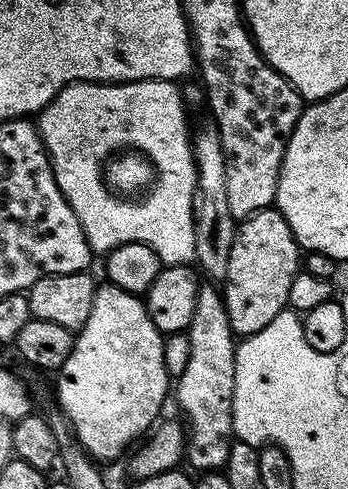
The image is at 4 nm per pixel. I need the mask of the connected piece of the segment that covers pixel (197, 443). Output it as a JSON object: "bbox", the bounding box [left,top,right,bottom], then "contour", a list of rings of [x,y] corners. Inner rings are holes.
{"bbox":[172,281,236,473],"contour":[[[206,281],[199,286],[196,309],[192,309],[192,321],[185,332],[188,337],[188,366],[184,373],[176,376],[172,395],[178,398],[181,418],[188,432],[185,462],[195,467],[195,472],[205,473],[225,468],[230,456],[230,444],[235,442],[234,434],[234,386],[236,385],[236,336],[228,321],[228,309],[222,292],[213,282]]]}

